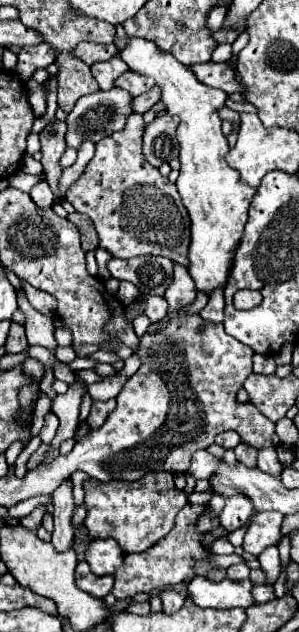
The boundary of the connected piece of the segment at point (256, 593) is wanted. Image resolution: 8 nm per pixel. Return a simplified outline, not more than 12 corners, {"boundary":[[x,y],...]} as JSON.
{"boundary":[[255,586],[255,602],[267,602],[275,598],[271,586]]}

